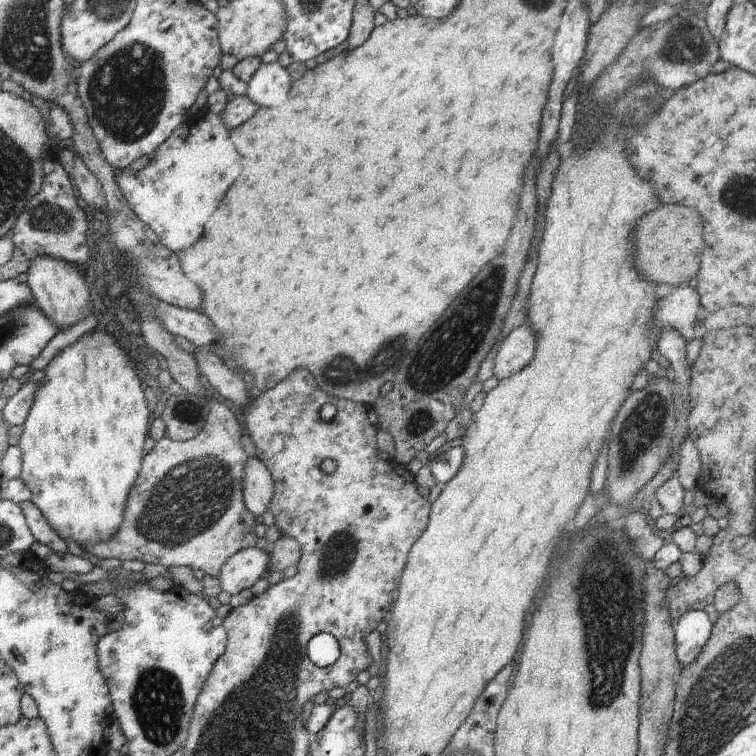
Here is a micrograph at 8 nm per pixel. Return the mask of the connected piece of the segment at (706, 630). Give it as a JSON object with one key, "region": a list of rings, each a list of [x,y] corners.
{"region":[[[700,607],[682,613],[674,623],[675,654],[682,668],[697,660],[708,643],[713,628]]]}

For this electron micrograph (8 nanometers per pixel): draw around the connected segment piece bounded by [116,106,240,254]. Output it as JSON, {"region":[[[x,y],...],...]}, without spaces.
{"region":[[[204,106],[150,156],[151,162],[143,170],[116,172],[118,187],[130,209],[171,252],[178,254],[200,238],[204,222],[240,174],[240,156],[228,138],[229,132],[221,116]]]}

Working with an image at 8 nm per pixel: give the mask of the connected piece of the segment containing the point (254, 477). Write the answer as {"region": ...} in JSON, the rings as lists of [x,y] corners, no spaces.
{"region":[[[248,457],[243,469],[243,502],[249,514],[264,515],[269,508],[274,484],[268,470],[255,457]]]}

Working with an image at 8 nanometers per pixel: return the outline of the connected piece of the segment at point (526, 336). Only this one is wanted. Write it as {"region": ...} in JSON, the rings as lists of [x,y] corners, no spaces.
{"region":[[[528,321],[512,330],[501,342],[495,358],[494,377],[499,381],[509,378],[532,363],[537,346],[537,334]]]}

